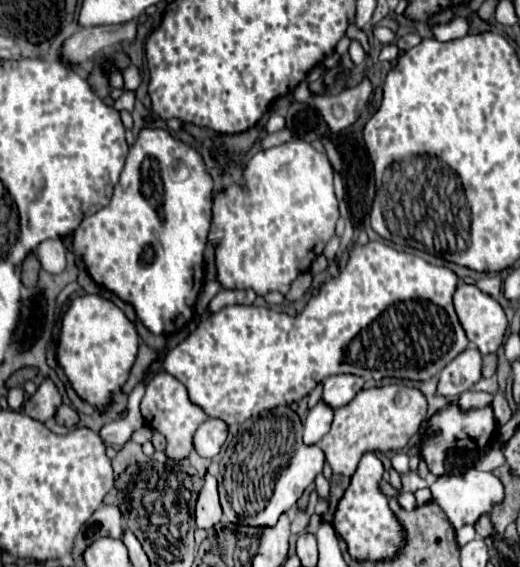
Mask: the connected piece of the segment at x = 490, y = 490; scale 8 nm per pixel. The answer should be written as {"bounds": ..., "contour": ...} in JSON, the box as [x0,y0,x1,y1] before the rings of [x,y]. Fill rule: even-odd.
{"bounds":[430,471,504,529],"contour":[[[446,471],[444,475],[436,477],[430,485],[432,499],[442,507],[442,511],[448,515],[454,529],[460,529],[462,525],[474,525],[478,517],[492,511],[494,503],[500,503],[504,497],[502,483],[492,475],[484,471]]]}

